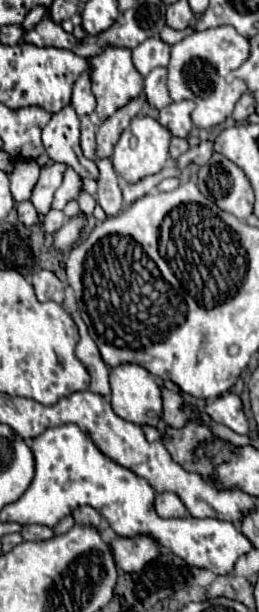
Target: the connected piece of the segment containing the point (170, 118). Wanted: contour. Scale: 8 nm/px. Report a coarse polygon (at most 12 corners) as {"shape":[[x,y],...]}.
{"shape":[[172,102],[158,122],[178,138],[192,130],[194,102]]}

